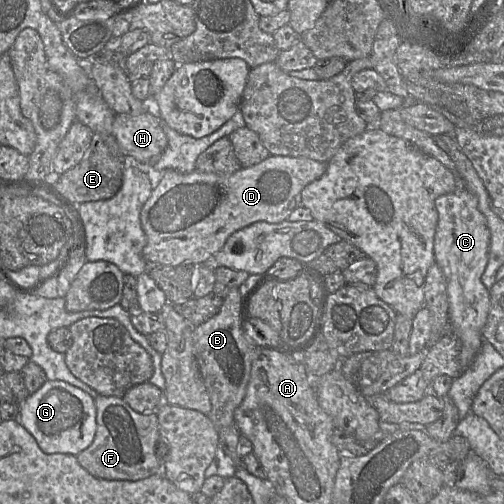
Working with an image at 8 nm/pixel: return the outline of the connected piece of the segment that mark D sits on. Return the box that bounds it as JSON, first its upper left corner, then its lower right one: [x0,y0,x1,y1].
[140,155,327,265]

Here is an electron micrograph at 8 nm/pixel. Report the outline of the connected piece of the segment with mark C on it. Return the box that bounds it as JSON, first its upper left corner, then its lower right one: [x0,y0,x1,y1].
[434,187,490,370]

